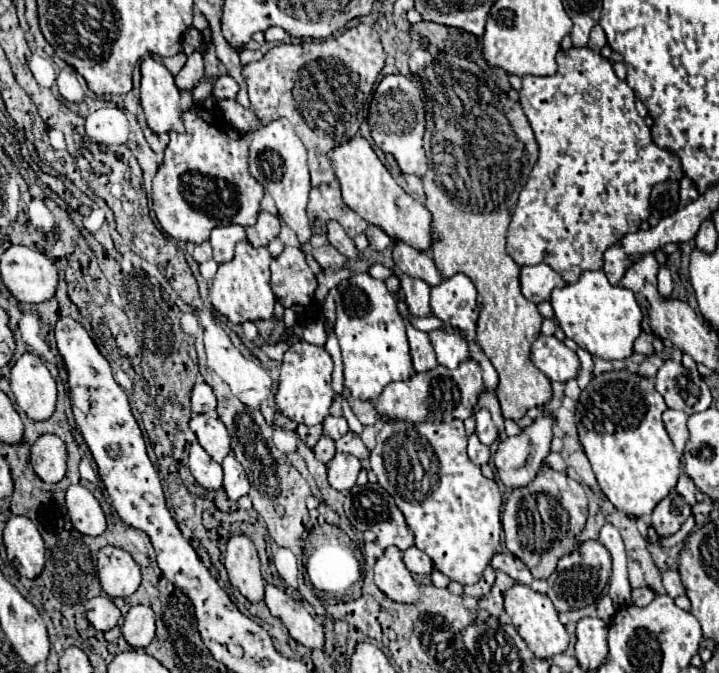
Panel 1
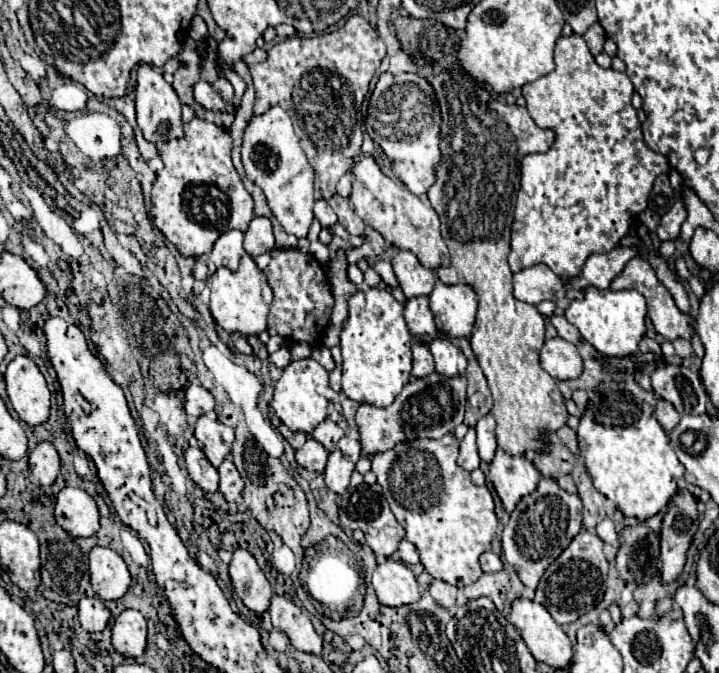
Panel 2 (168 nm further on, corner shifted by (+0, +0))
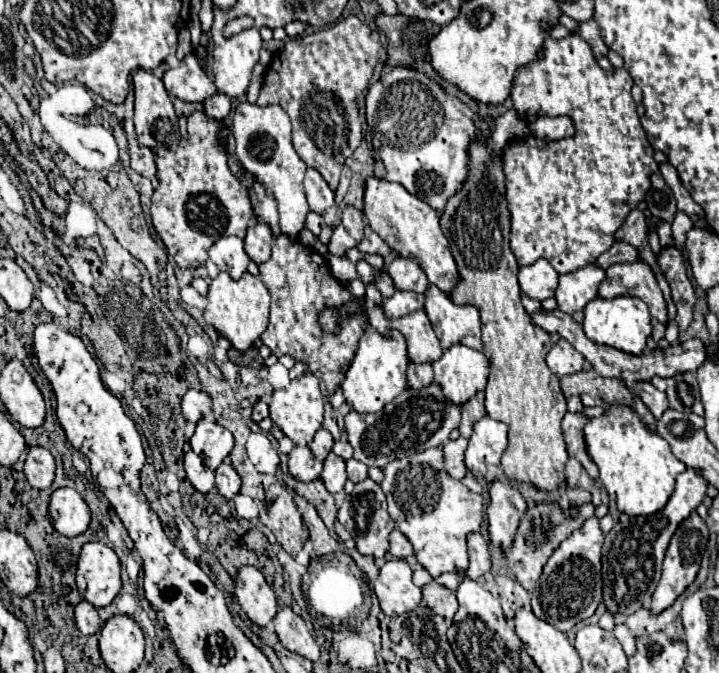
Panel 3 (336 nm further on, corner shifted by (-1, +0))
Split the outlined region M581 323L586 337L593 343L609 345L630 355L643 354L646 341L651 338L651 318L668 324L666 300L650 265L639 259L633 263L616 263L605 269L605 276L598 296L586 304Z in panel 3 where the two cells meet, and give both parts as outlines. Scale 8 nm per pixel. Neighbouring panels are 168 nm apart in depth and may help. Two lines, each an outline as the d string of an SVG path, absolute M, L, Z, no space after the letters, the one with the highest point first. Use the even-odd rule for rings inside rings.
M639 259L633 263L616 263L605 269L605 276L598 290L602 299L630 296L642 299L651 318L668 324L666 300L650 265Z
M597 296L586 304L584 321L581 323L586 337L593 343L609 345L630 355L643 354L646 341L651 338L653 325L648 306L638 297L620 296L614 299L602 299Z

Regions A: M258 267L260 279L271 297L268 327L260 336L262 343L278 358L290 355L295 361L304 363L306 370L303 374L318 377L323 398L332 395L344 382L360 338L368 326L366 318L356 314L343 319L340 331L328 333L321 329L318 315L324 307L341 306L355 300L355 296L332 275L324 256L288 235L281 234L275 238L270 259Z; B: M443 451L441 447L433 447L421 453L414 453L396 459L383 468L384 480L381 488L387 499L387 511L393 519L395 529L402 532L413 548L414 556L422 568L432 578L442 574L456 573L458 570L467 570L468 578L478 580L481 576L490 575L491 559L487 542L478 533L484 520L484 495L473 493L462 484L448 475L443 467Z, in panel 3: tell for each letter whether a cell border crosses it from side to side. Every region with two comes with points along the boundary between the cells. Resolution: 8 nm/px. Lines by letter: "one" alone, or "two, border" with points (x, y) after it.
A: one
B: two, border (477, 532), (473, 531), (466, 537), (467, 569)

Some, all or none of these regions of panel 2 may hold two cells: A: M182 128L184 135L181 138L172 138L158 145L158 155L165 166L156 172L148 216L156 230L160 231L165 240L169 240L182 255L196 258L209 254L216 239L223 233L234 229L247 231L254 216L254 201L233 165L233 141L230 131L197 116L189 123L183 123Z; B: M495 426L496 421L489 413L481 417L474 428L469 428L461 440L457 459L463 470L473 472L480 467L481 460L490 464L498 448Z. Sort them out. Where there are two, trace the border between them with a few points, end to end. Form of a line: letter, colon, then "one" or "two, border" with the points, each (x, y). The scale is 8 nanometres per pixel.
A: one
B: two, border (474, 428), (477, 452), (482, 459)

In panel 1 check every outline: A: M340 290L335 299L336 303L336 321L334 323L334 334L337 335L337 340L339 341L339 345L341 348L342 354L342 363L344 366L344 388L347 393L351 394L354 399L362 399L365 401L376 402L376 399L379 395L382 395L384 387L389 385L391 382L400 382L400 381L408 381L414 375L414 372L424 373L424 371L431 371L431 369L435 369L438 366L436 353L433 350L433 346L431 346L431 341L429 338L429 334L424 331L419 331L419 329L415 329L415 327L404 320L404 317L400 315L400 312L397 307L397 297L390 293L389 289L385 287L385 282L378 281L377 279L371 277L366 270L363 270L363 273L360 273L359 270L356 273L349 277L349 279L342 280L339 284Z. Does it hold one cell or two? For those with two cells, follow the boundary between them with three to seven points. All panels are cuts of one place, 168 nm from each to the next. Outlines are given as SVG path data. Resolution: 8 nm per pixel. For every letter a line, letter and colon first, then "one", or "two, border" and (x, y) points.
A: two, border (407, 323), (405, 325), (405, 334), (414, 371)

